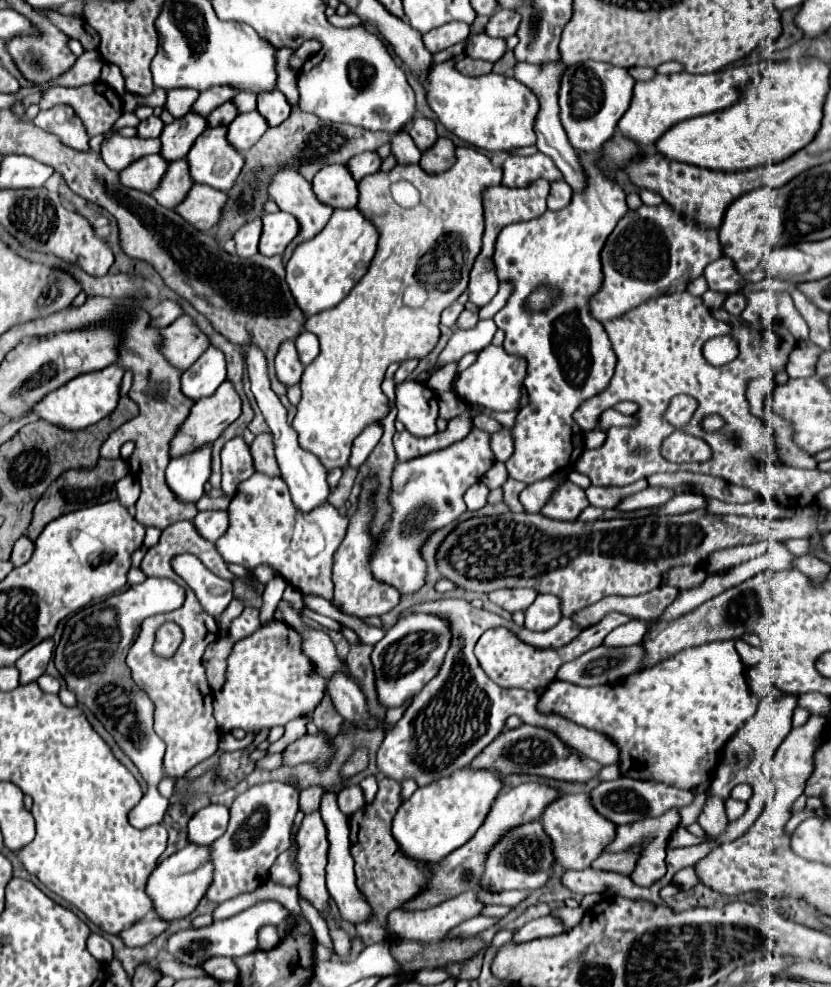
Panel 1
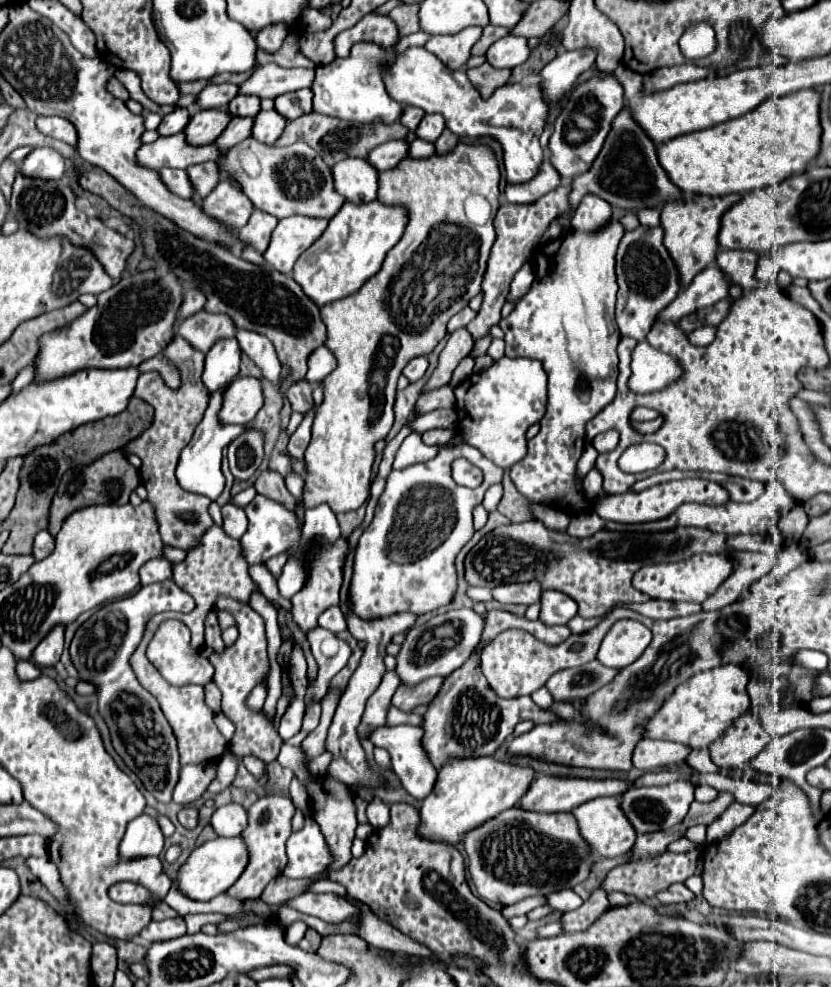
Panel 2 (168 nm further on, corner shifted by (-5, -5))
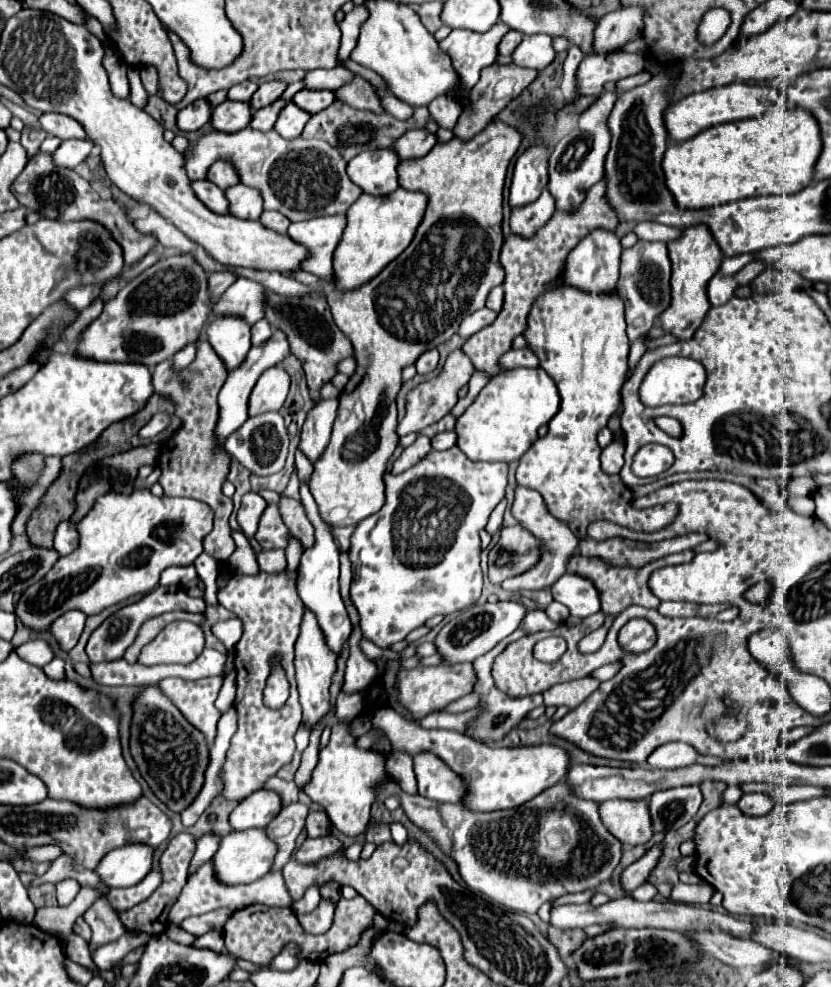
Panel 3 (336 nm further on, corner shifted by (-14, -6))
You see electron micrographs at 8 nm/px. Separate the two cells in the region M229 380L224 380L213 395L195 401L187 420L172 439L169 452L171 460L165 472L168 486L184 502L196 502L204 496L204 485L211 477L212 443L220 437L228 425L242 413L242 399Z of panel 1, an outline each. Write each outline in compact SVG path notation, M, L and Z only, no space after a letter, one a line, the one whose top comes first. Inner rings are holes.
M224 380L213 395L195 401L187 420L184 421L183 426L180 426L176 436L171 441L169 447L171 458L195 450L197 446L202 446L205 443L212 444L227 429L228 425L238 420L240 413L242 413L242 399L240 399L240 395L234 388L232 382Z
M205 443L169 461L165 472L168 486L184 502L196 502L204 496L204 485L211 477L212 444Z

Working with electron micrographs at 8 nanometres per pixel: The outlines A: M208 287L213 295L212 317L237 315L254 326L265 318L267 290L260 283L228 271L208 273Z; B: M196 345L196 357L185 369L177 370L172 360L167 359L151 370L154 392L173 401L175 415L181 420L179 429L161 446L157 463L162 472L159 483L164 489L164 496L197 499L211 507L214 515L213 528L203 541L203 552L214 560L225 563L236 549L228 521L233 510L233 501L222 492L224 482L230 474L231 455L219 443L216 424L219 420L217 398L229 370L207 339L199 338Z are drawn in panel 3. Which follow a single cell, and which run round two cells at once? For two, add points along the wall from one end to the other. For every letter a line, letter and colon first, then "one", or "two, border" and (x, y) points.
A: two, border (239, 278), (226, 290), (214, 301)
B: one

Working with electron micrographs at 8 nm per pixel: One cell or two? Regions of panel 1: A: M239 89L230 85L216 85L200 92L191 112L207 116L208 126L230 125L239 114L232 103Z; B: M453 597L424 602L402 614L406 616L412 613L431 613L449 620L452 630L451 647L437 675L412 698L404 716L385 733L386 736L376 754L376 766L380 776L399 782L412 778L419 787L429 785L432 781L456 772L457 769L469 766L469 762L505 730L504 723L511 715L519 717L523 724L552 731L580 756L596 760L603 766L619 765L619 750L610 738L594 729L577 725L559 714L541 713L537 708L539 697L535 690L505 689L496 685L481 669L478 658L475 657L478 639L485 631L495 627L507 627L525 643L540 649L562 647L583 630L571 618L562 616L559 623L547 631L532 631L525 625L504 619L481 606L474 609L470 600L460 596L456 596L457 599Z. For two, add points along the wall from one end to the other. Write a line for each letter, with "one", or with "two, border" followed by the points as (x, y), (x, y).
A: two, border (230, 100), (223, 102), (206, 115)
B: one

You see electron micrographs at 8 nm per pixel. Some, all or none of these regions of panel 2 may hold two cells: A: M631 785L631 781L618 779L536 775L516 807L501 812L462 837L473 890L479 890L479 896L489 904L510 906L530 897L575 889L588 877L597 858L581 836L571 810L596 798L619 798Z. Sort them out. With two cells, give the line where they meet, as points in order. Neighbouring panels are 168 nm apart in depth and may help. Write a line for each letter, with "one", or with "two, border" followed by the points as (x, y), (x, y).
A: two, border (516, 807), (541, 813), (559, 811), (567, 811), (569, 813)

